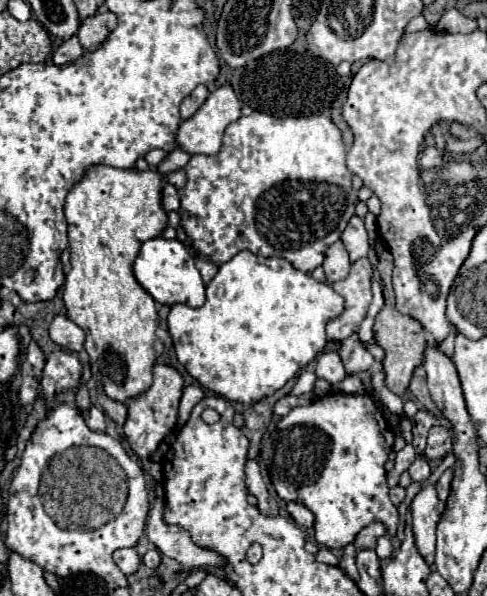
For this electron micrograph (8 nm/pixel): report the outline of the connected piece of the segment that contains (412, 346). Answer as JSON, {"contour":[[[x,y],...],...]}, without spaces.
{"contour":[[[385,248],[381,254],[379,254],[379,274],[383,278],[383,296],[387,298],[385,300],[385,306],[379,310],[377,318],[375,318],[375,326],[373,326],[373,332],[375,332],[375,338],[377,338],[377,344],[385,350],[385,360],[383,360],[383,368],[385,368],[385,374],[387,374],[387,386],[391,392],[395,392],[397,396],[403,396],[403,392],[407,390],[409,382],[411,382],[411,374],[415,370],[415,366],[423,364],[423,348],[425,348],[425,340],[427,340],[427,332],[421,330],[421,324],[417,324],[417,320],[413,320],[411,316],[405,316],[401,312],[397,312],[395,308],[395,294],[393,294],[393,286],[391,286],[391,268],[393,268],[393,258],[391,258],[391,252]]]}

